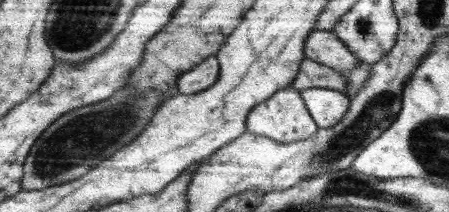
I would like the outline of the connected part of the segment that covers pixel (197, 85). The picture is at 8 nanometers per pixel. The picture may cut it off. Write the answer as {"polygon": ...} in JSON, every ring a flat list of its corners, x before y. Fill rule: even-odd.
{"polygon":[[210,56,201,65,197,65,178,78,177,94,190,96,190,94,202,93,215,85,220,75,221,70,218,59,215,56]]}

